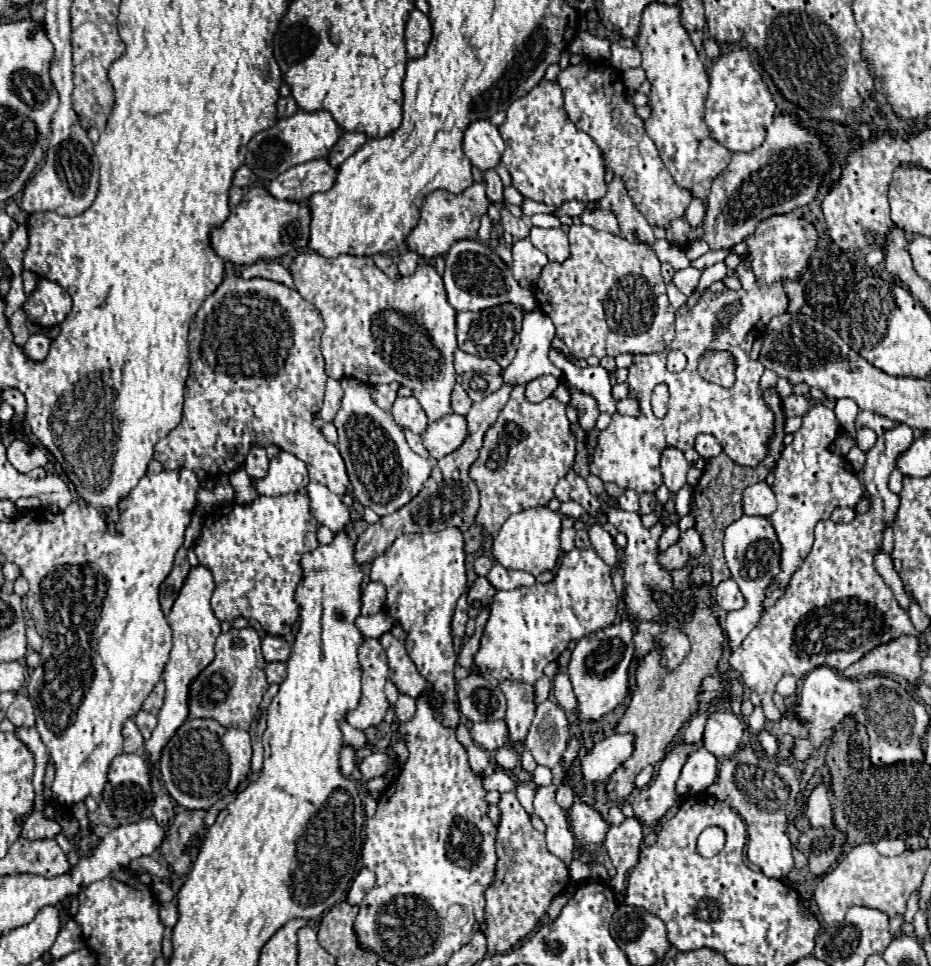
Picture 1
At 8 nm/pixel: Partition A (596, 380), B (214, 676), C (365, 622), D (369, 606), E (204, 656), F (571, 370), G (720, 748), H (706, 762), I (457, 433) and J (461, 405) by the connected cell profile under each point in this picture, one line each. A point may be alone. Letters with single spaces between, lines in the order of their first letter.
A F
B
C
D
E
G
H
I
J

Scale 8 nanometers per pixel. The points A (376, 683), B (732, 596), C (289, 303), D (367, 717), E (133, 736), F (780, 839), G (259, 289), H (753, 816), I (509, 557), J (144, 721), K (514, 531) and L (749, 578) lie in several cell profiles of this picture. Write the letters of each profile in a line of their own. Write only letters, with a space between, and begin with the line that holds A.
A D
B
C G
E
F H
I K
J
L

